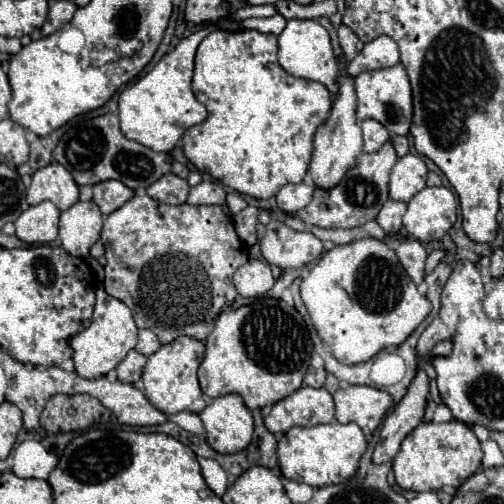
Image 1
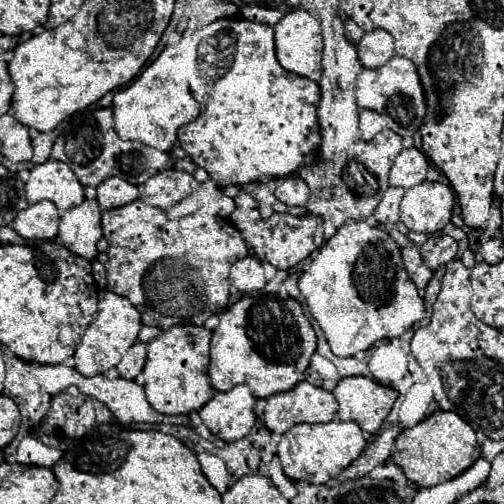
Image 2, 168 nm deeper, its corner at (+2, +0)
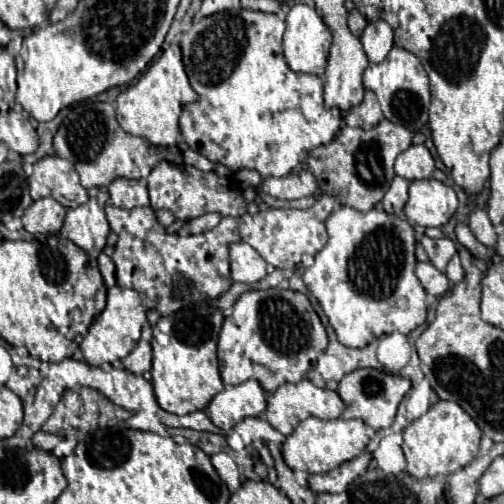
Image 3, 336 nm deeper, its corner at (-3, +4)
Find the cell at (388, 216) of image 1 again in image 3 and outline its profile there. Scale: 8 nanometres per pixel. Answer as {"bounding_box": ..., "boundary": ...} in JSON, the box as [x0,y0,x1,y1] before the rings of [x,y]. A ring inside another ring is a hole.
{"bounding_box":[382,176,410,214],"boundary":[[[400,176],[394,178],[394,182],[390,184],[390,188],[382,200],[382,208],[388,214],[400,214],[402,212],[406,200],[408,200],[408,186],[410,186],[408,180],[402,180]]]}

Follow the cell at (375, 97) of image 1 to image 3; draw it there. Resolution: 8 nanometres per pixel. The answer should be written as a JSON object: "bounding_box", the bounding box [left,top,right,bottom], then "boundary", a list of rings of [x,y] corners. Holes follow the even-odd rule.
{"bounding_box":[364,48,430,132],"boundary":[[[392,48],[384,62],[372,64],[364,72],[364,88],[374,92],[382,114],[386,120],[394,124],[402,124],[412,132],[426,132],[428,122],[428,106],[430,106],[430,88],[428,88],[428,76],[420,64],[420,60],[404,50],[404,48]]]}

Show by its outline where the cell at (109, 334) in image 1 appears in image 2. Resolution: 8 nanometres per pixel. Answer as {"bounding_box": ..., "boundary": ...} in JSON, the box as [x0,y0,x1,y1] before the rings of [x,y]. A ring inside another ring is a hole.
{"bounding_box":[73,290,143,376],"boundary":[[[100,290],[98,292],[98,309],[99,314],[95,316],[95,320],[85,330],[81,342],[75,350],[75,356],[73,356],[75,358],[75,368],[83,376],[103,374],[107,368],[117,366],[121,356],[125,354],[125,350],[137,340],[137,334],[143,326],[141,324],[141,314],[137,312],[137,308],[133,308],[131,302],[125,300],[125,296],[117,296],[115,292]]]}

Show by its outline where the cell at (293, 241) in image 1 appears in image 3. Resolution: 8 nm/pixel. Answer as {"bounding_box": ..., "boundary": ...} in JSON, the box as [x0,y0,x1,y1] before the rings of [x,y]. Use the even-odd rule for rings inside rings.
{"bounding_box":[240,196,338,271],"boundary":[[[320,196],[312,208],[308,210],[292,210],[292,208],[268,208],[268,210],[260,210],[258,214],[250,216],[248,212],[240,218],[240,236],[246,244],[250,244],[266,262],[266,271],[274,268],[274,271],[295,271],[296,266],[306,265],[306,256],[315,256],[324,248],[326,240],[328,240],[328,232],[326,232],[326,218],[334,212],[334,208],[338,208],[338,200],[334,200],[334,196]]]}

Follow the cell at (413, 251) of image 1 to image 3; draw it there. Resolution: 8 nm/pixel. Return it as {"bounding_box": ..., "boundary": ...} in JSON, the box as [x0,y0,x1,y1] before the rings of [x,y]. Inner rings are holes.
{"bounding_box":[416,262,450,296],"boundary":[[[418,262],[416,276],[422,282],[424,290],[428,294],[432,294],[432,296],[442,296],[450,288],[450,282],[448,282],[446,274],[440,272],[440,270],[436,270],[430,262]]]}

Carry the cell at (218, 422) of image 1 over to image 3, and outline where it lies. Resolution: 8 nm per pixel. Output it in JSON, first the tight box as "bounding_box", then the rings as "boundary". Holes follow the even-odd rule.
{"bounding_box":[208,380,266,430],"boundary":[[[246,380],[238,386],[228,386],[208,406],[210,420],[222,428],[232,430],[238,422],[250,416],[260,416],[266,410],[266,392],[256,380]]]}

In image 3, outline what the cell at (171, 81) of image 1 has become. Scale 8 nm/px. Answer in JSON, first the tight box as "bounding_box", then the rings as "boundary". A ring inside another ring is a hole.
{"bounding_box":[116,44,198,148],"boundary":[[[172,44],[160,54],[158,60],[154,60],[148,66],[148,70],[138,78],[134,86],[128,86],[118,94],[116,120],[124,132],[146,138],[154,146],[168,148],[168,146],[174,146],[180,136],[178,120],[182,116],[184,106],[196,100],[198,100],[198,94],[192,90],[188,82],[184,62],[182,62],[182,50],[178,44]]]}

